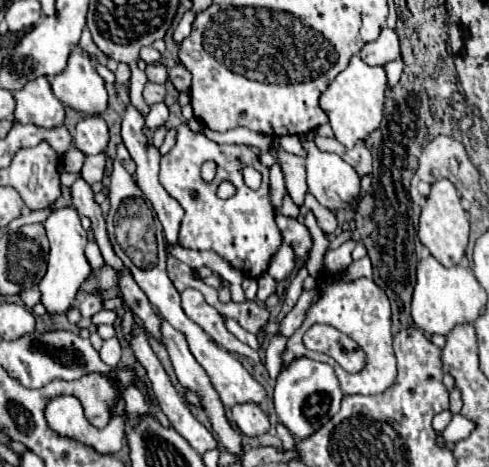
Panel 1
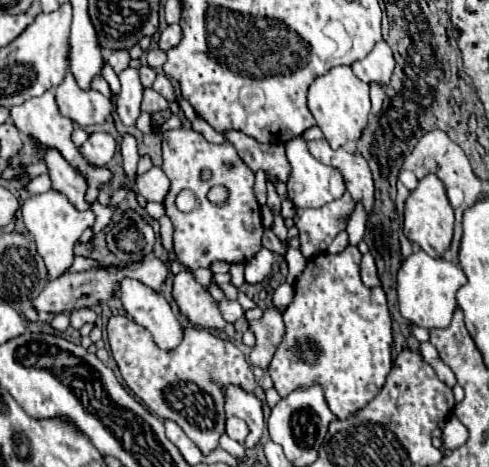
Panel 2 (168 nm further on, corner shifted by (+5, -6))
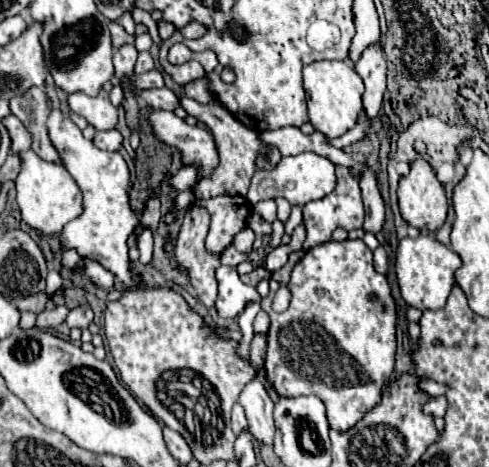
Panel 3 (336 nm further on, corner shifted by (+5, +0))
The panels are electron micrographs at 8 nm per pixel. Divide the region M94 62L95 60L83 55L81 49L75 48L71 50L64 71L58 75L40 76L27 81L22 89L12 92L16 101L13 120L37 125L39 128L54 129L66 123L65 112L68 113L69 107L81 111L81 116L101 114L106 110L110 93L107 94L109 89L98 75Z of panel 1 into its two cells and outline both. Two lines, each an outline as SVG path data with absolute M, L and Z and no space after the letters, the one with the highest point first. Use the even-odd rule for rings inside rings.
M79 48L71 50L66 69L58 75L48 77L51 89L65 109L81 111L83 115L101 114L106 110L110 93L98 75L95 60L83 55Z
M40 76L27 81L22 89L12 92L16 101L13 120L39 128L54 129L66 123L67 109L55 97L48 77Z

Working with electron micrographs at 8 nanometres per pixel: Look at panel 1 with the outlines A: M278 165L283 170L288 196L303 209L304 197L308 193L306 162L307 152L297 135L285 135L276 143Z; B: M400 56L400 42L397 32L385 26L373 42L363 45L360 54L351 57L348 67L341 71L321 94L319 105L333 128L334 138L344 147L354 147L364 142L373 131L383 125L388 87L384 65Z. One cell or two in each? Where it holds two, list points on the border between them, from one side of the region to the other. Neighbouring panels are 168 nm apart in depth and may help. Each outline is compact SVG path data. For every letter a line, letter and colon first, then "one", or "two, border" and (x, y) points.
A: two, border (276, 143), (287, 152), (304, 158)
B: two, border (360, 54), (369, 64), (381, 64), (383, 66)

